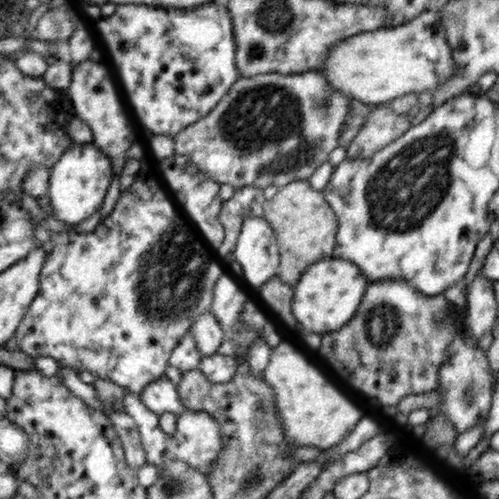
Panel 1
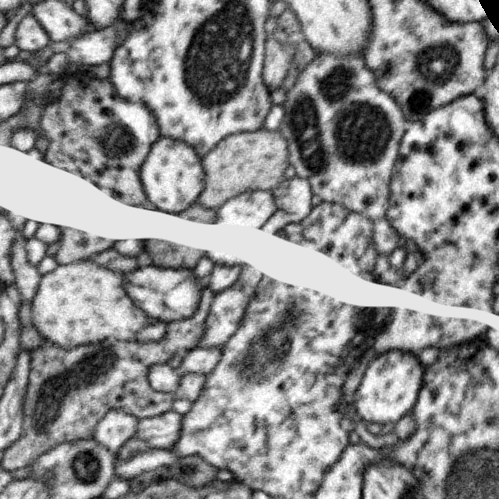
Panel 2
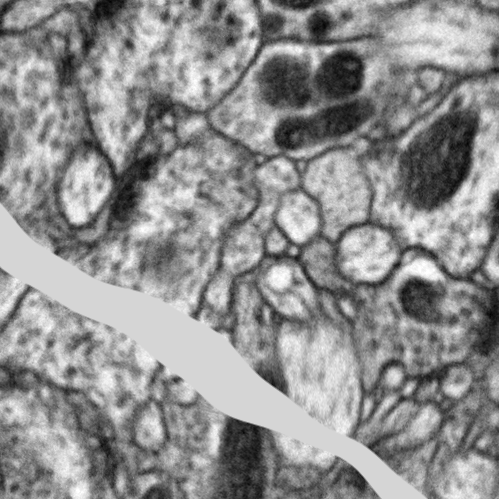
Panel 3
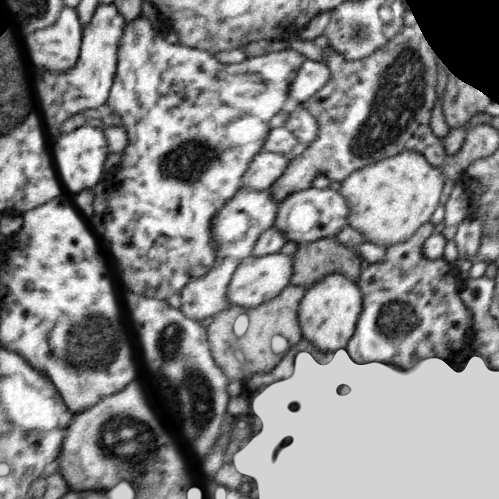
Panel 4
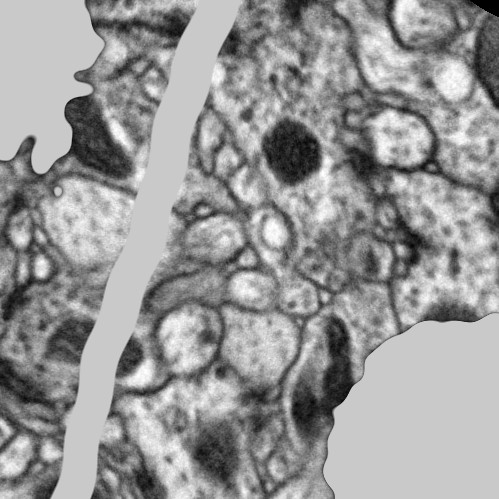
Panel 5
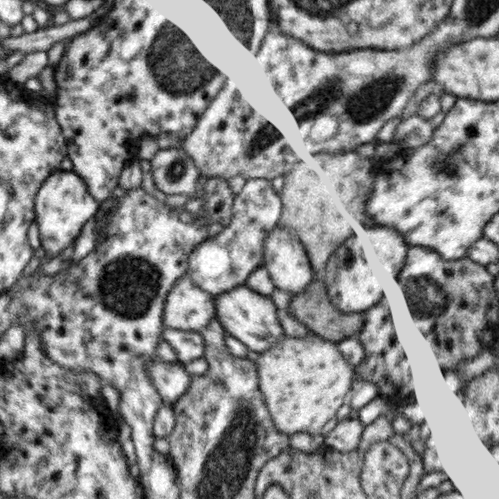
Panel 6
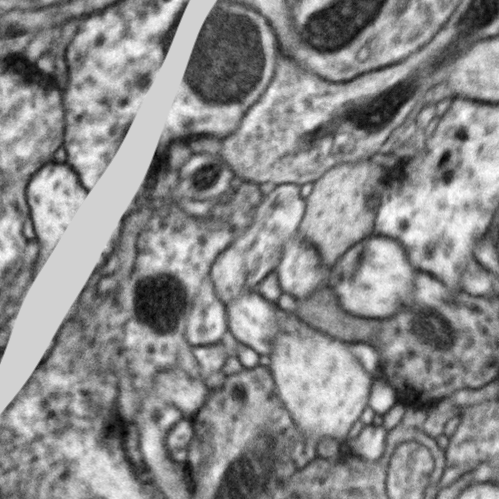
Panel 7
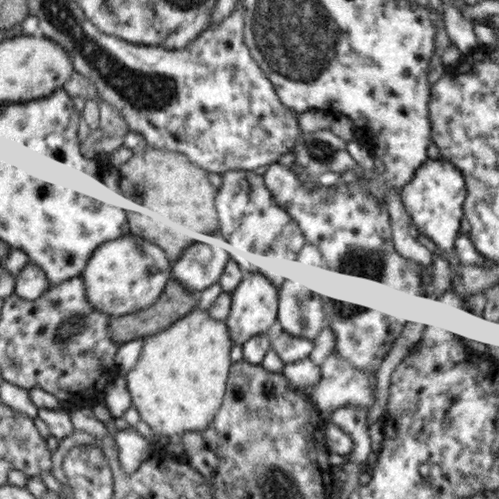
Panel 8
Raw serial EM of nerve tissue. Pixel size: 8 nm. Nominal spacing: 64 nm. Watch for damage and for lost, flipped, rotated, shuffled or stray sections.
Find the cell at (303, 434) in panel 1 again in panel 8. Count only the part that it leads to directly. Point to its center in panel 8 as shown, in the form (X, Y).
(180, 377)

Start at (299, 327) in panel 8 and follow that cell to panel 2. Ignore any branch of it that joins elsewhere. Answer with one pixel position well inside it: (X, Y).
(199, 361)

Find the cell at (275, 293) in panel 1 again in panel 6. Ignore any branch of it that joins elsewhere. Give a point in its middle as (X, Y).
(313, 308)

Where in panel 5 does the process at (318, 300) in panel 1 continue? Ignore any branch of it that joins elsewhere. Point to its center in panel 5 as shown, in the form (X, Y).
(188, 335)

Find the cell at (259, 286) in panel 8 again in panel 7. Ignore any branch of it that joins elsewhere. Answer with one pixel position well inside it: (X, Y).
(250, 319)

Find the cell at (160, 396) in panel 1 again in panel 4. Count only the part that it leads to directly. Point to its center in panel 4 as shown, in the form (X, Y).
(313, 75)

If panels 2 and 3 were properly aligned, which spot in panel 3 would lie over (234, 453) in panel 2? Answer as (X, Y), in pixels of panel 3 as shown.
(82, 378)

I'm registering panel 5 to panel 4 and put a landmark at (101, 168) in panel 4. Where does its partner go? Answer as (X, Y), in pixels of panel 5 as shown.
(375, 147)

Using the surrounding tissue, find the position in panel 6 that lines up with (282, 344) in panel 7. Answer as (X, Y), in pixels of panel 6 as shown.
(276, 341)

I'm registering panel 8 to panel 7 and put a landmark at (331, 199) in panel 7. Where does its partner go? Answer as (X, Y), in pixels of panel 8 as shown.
(185, 192)

